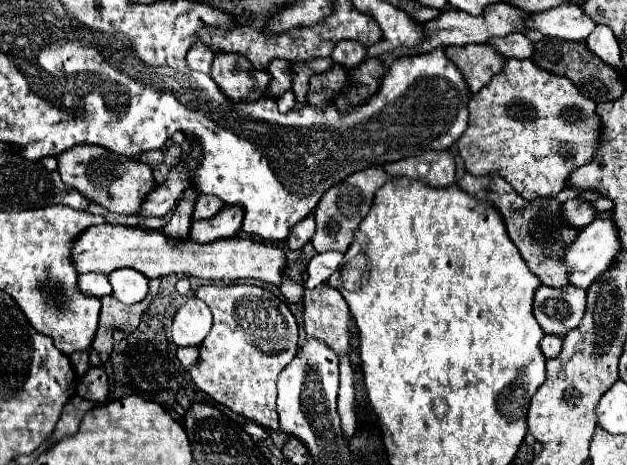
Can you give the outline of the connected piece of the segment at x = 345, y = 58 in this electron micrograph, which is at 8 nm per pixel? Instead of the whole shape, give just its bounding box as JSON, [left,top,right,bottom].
[334,40,366,70]

